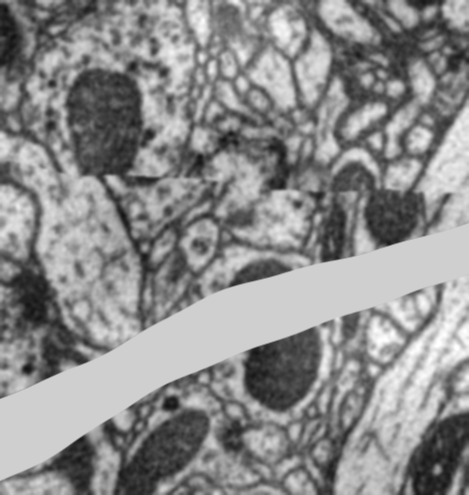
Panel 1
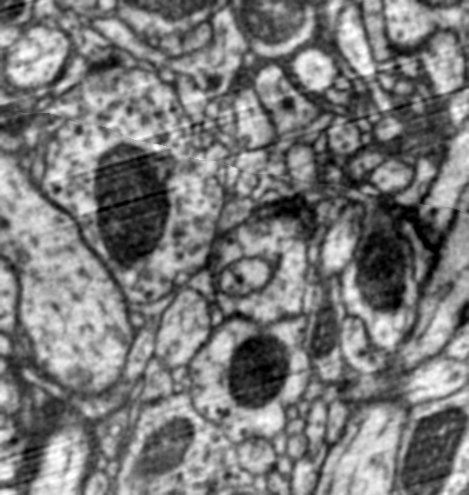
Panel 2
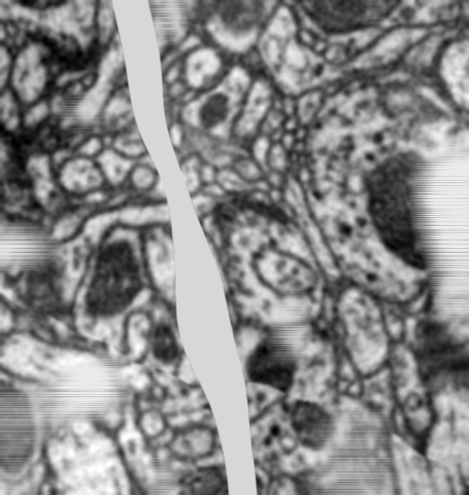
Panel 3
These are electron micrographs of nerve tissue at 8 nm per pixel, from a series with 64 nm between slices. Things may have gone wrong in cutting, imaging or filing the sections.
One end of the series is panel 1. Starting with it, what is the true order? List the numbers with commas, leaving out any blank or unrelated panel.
1, 2, 3

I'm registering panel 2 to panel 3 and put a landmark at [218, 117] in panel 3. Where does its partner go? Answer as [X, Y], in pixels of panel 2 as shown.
[281, 117]

